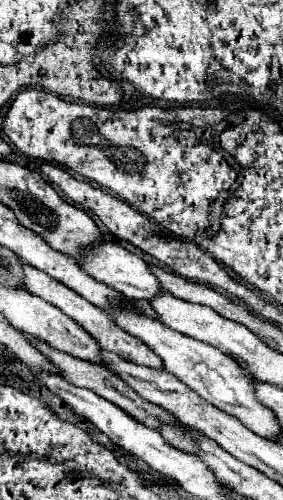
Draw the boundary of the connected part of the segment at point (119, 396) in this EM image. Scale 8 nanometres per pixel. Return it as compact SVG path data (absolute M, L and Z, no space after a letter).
M20 332L30 344L32 348L36 348L38 352L42 352L62 374L62 378L74 386L80 386L80 388L88 388L92 390L94 394L102 396L104 400L110 400L112 404L116 404L118 408L122 408L124 412L130 412L130 416L134 416L136 420L142 420L142 424L150 424L154 428L154 424L158 424L158 420L162 420L162 416L170 416L168 412L162 412L162 408L158 408L156 404L146 404L146 400L142 400L136 392L132 392L130 388L126 388L126 384L122 384L122 380L118 380L118 376L114 376L108 368L100 366L100 364L92 364L92 362L86 362L86 360L80 360L76 356L68 356L66 352L58 352L56 348L50 348L50 344L26 334L26 332Z

